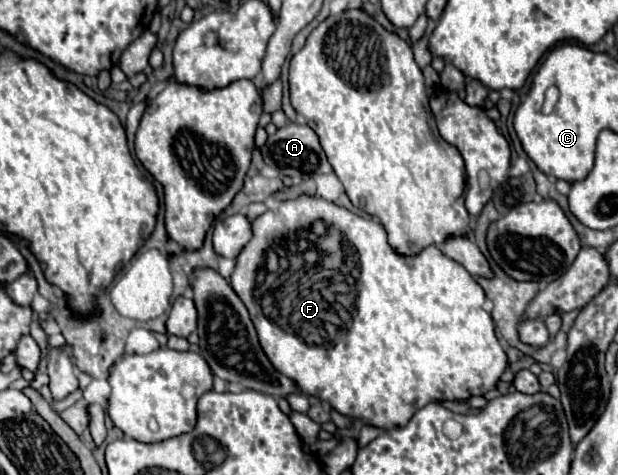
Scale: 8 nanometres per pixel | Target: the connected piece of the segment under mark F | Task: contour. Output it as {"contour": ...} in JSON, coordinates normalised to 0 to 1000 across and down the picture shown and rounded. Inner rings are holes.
{"contour":[[[485,411],[479,419],[456,423],[447,440],[434,440],[430,448],[414,457],[408,465],[408,503],[395,516],[395,524],[382,541],[382,566],[372,583],[372,596],[379,600],[379,613],[385,617],[385,625],[395,634],[395,642],[405,659],[405,672],[411,676],[411,688],[417,697],[417,714],[424,718],[427,743],[434,747],[440,768],[456,789],[479,802],[479,811],[485,815],[489,827],[524,840],[553,874],[586,882],[589,891],[599,891],[608,899],[628,903],[628,899],[657,895],[657,886],[670,874],[670,865],[676,865],[680,857],[686,857],[699,844],[709,844],[709,840],[735,844],[735,840],[757,840],[767,832],[783,832],[786,823],[803,815],[803,806],[809,802],[809,789],[819,777],[819,743],[799,705],[799,676],[796,676],[793,659],[783,651],[783,634],[786,634],[783,608],[764,587],[761,575],[754,575],[754,566],[748,566],[748,558],[741,558],[741,549],[728,549],[728,541],[722,541],[706,516],[693,516],[689,524],[683,524],[680,533],[663,537],[663,541],[647,537],[628,516],[625,486],[615,465],[573,453],[570,444],[547,436],[521,415]],[[511,465],[534,478],[537,491],[544,486],[540,499],[547,495],[547,503],[560,503],[563,520],[570,528],[560,537],[534,537],[528,528],[528,516],[531,516],[531,512],[524,512],[528,503],[511,503],[505,491],[505,469],[511,469]]]}

